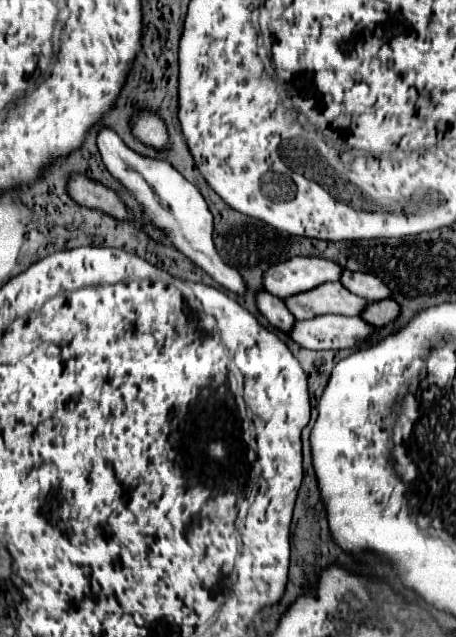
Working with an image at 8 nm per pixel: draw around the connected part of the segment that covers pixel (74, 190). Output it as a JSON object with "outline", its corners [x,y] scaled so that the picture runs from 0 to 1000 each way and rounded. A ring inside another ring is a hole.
{"outline":[[[184,275],[158,278],[154,284],[154,297],[149,297],[154,309],[162,309],[162,316],[171,316],[175,322],[189,325],[206,325],[206,328],[224,328],[237,338],[250,338],[259,344],[276,344],[281,331],[268,322],[268,316],[259,312],[259,306],[241,297],[232,297],[228,290],[197,284]]]}

